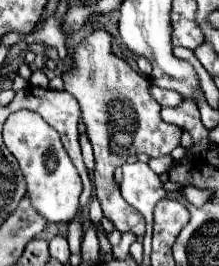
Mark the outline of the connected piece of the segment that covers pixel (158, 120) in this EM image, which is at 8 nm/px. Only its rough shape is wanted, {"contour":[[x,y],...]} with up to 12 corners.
{"contour":[[94,29],[62,73],[94,147],[96,195],[118,231],[144,217],[118,191],[130,155],[168,155],[150,79]]}

